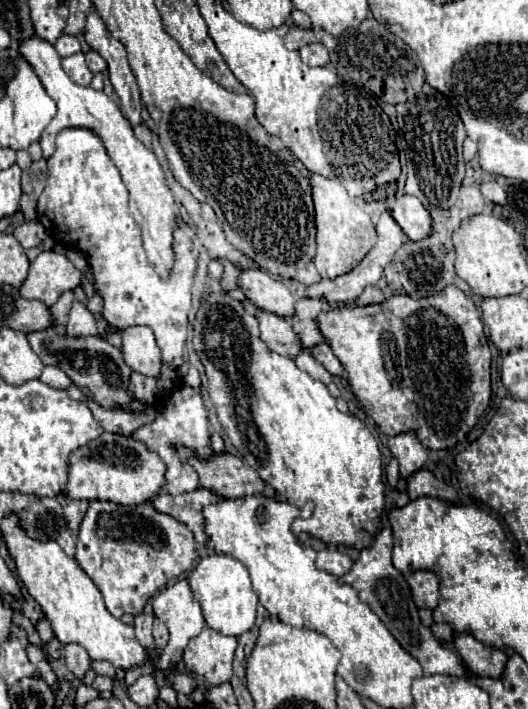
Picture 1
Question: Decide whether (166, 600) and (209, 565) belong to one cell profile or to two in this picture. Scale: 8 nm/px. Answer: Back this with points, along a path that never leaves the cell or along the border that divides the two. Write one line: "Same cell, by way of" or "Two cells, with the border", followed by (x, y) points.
Two cells, with the border (186, 576), (196, 600), (200, 603), (200, 608), (207, 625)

